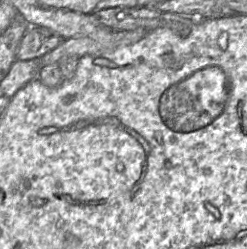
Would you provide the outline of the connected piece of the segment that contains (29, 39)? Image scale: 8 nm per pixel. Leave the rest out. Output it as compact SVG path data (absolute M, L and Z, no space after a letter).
M29 25L17 50L17 60L31 60L41 57L57 48L64 38L42 26Z

